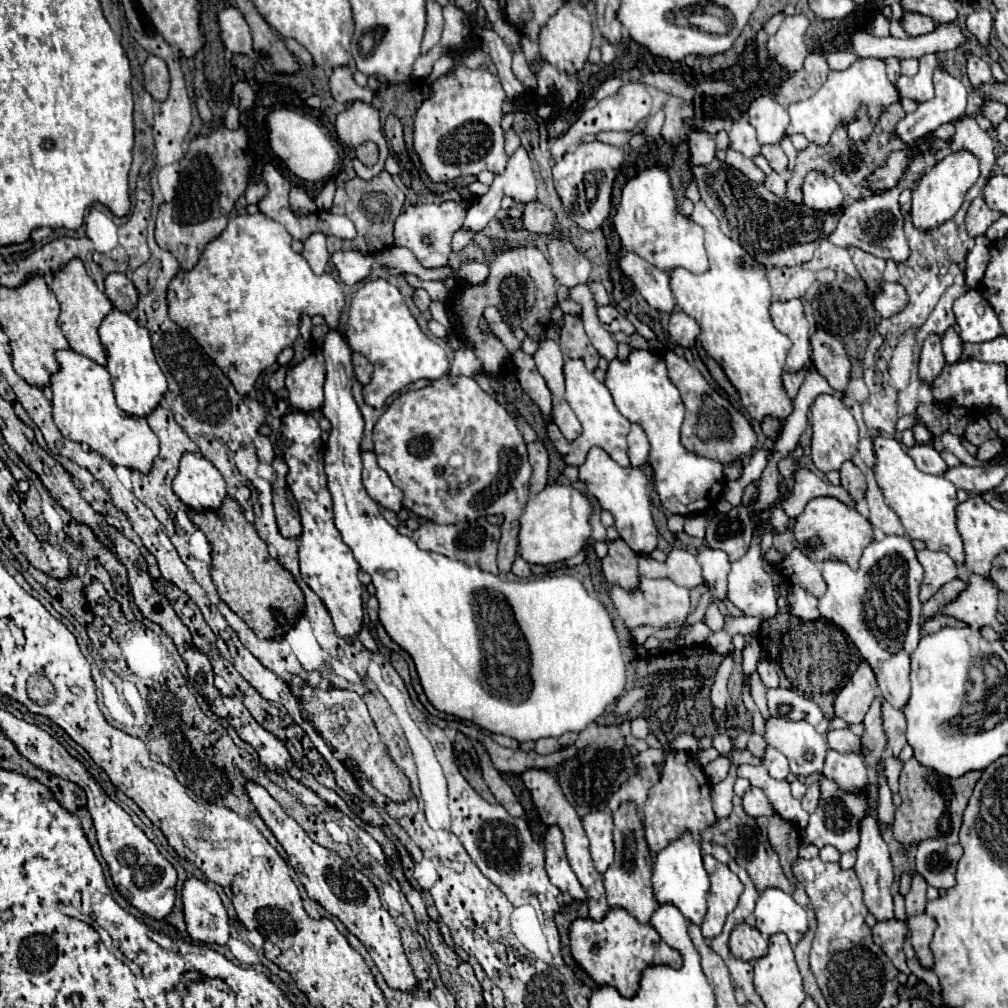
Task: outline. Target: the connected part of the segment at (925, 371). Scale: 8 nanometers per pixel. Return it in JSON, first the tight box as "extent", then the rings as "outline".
{"extent":[919,334,945,384],"outline":[[[929,334],[927,340],[923,342],[921,348],[921,360],[919,360],[919,378],[927,384],[939,376],[939,372],[945,366],[945,356],[941,350],[941,336],[939,334]]]}

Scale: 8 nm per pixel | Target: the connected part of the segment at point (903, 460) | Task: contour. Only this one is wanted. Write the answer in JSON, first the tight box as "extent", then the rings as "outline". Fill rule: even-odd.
{"extent":[873,436,965,564],"outline":[[[875,436],[873,440],[873,450],[875,450],[875,480],[879,484],[879,490],[885,496],[885,502],[895,510],[895,514],[901,518],[907,534],[913,540],[923,540],[929,550],[943,550],[947,552],[957,564],[965,562],[963,554],[963,540],[957,532],[957,516],[955,516],[955,506],[957,506],[957,490],[955,486],[945,480],[943,476],[931,476],[921,472],[913,458],[907,454],[907,448],[887,436]]]}

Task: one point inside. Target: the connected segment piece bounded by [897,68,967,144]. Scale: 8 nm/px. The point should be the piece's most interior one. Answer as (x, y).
(950, 100)

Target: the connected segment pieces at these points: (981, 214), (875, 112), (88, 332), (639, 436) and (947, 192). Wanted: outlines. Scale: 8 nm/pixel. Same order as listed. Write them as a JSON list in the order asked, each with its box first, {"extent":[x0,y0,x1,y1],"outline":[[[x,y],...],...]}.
[{"extent":[965,196,1001,238],"outline":[[[977,196],[977,198],[971,202],[971,206],[969,206],[969,210],[967,210],[967,216],[965,216],[965,226],[967,226],[969,236],[975,238],[975,236],[985,234],[985,230],[987,230],[999,216],[1001,216],[1001,212],[987,208],[985,200],[983,200],[981,196]]]},{"extent":[789,58,899,144],"outline":[[[863,58],[851,64],[847,70],[829,72],[829,78],[823,84],[823,88],[819,88],[819,92],[815,92],[807,100],[801,100],[789,106],[789,116],[793,120],[793,134],[803,134],[809,142],[815,142],[815,144],[827,144],[839,120],[851,122],[859,106],[867,104],[871,112],[871,120],[875,122],[881,110],[893,102],[899,102],[899,92],[887,80],[885,64],[881,64],[879,58]]]},{"extent":[51,258,111,364],"outline":[[[73,258],[69,260],[59,272],[55,272],[51,276],[51,290],[55,292],[59,304],[61,304],[61,316],[59,316],[59,328],[63,332],[63,336],[67,338],[69,346],[95,360],[97,364],[107,364],[107,356],[105,356],[105,350],[101,346],[101,340],[99,340],[99,324],[103,322],[103,316],[107,316],[107,312],[111,312],[111,302],[109,298],[97,288],[97,284],[89,278],[83,262],[79,258]]]},{"extent":[627,424,649,466],"outline":[[[631,424],[627,444],[629,444],[631,466],[645,466],[649,460],[649,442],[647,442],[647,436],[639,424]]]},{"extent":[911,152,979,230],"outline":[[[969,152],[949,154],[947,158],[937,162],[929,172],[923,174],[923,178],[913,188],[913,198],[911,198],[913,226],[919,230],[931,230],[951,220],[955,212],[961,208],[965,192],[971,188],[971,184],[975,184],[977,178],[979,178],[979,162]]]}]

